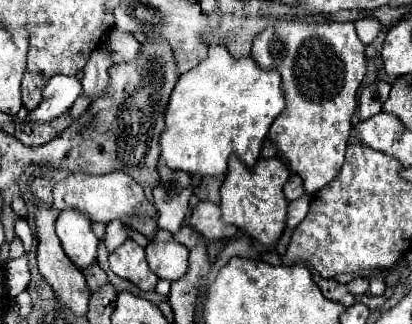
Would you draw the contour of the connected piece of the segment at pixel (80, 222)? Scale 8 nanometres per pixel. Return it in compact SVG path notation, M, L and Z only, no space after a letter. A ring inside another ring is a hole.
M66 209L56 219L56 233L66 255L78 269L86 269L96 261L98 239L90 229L90 219L74 209Z

